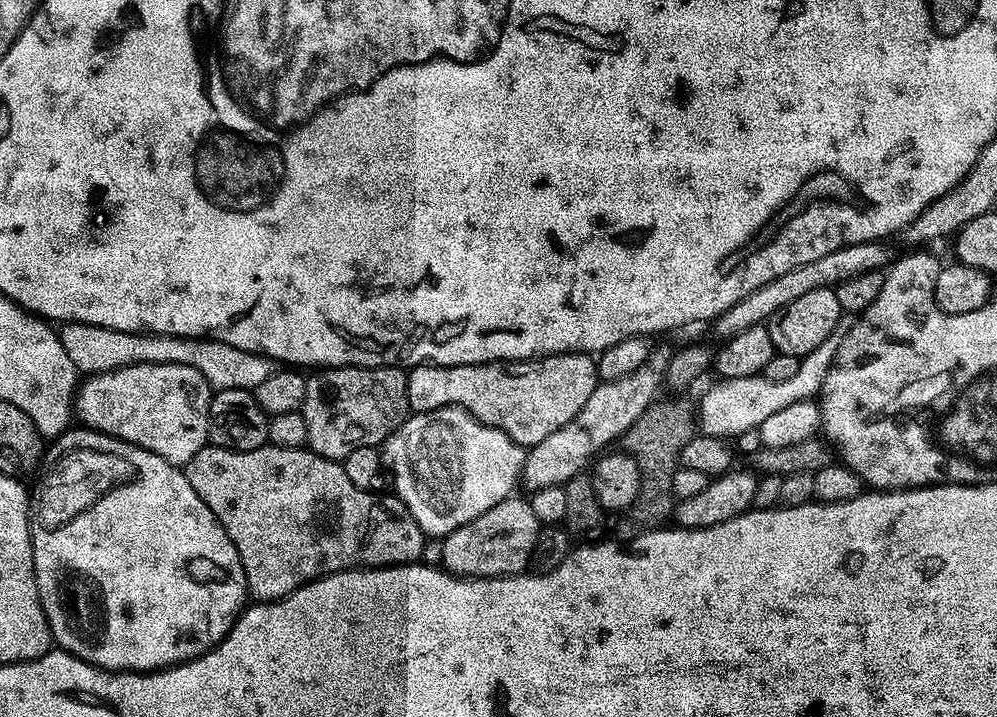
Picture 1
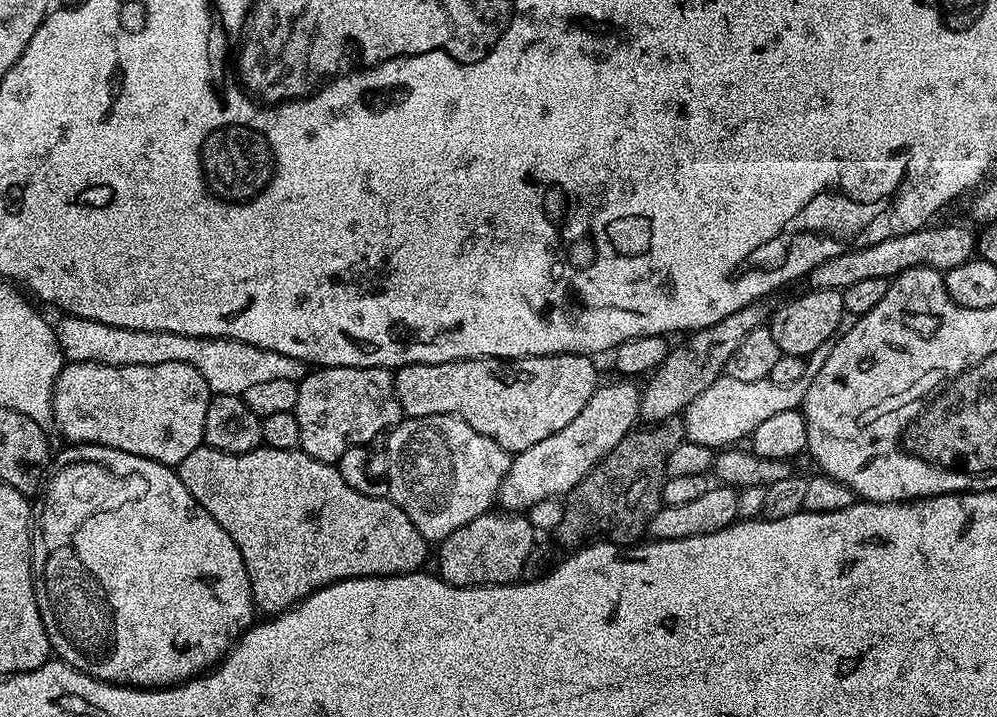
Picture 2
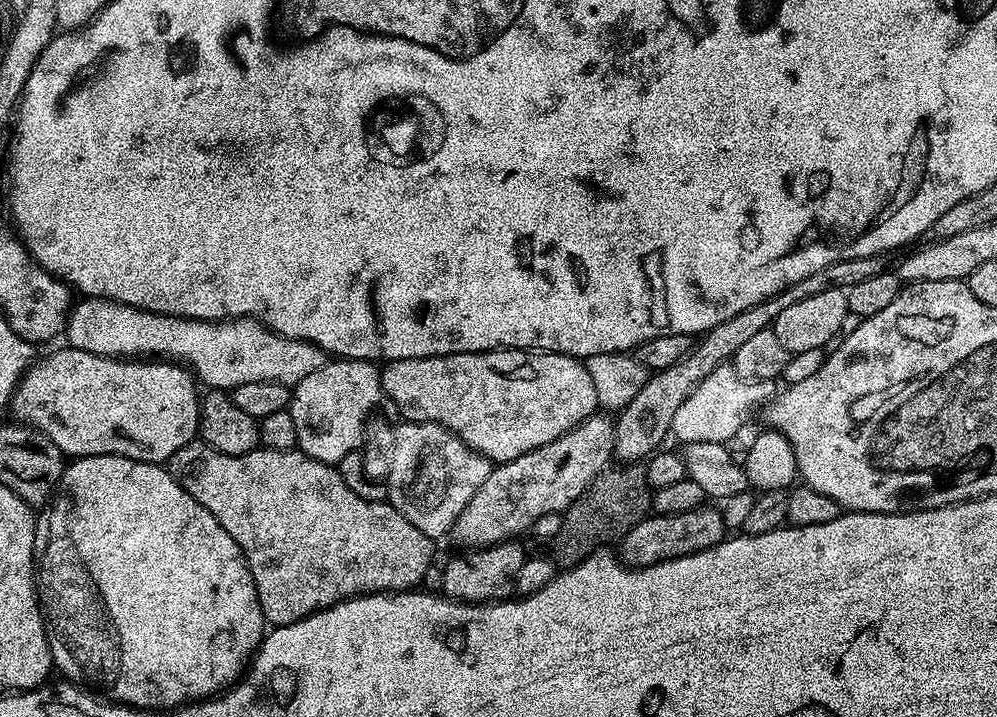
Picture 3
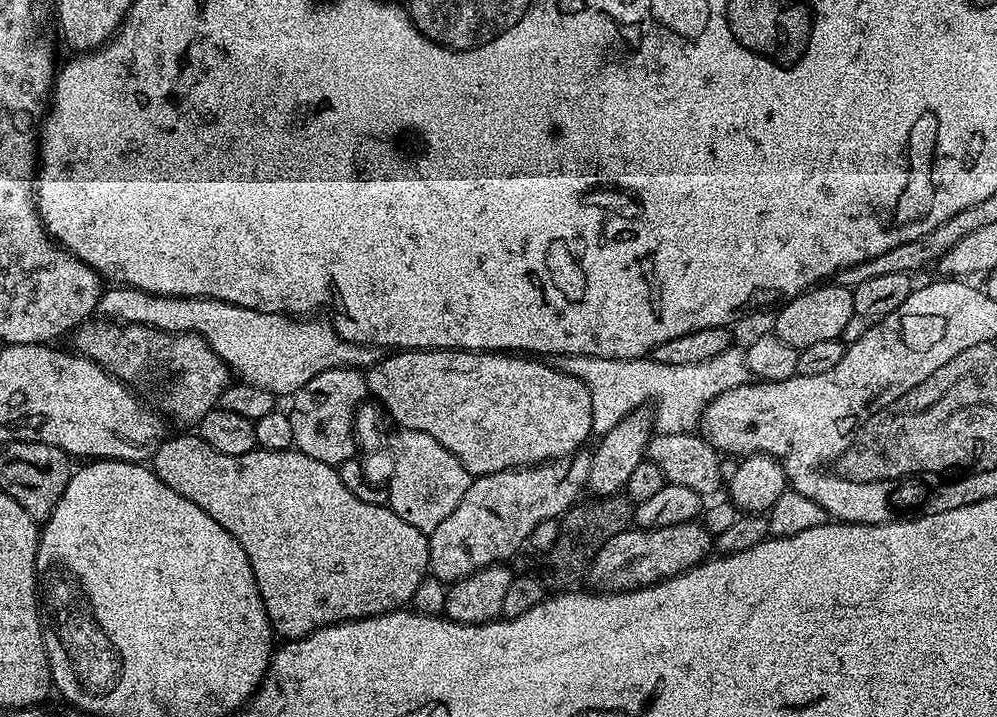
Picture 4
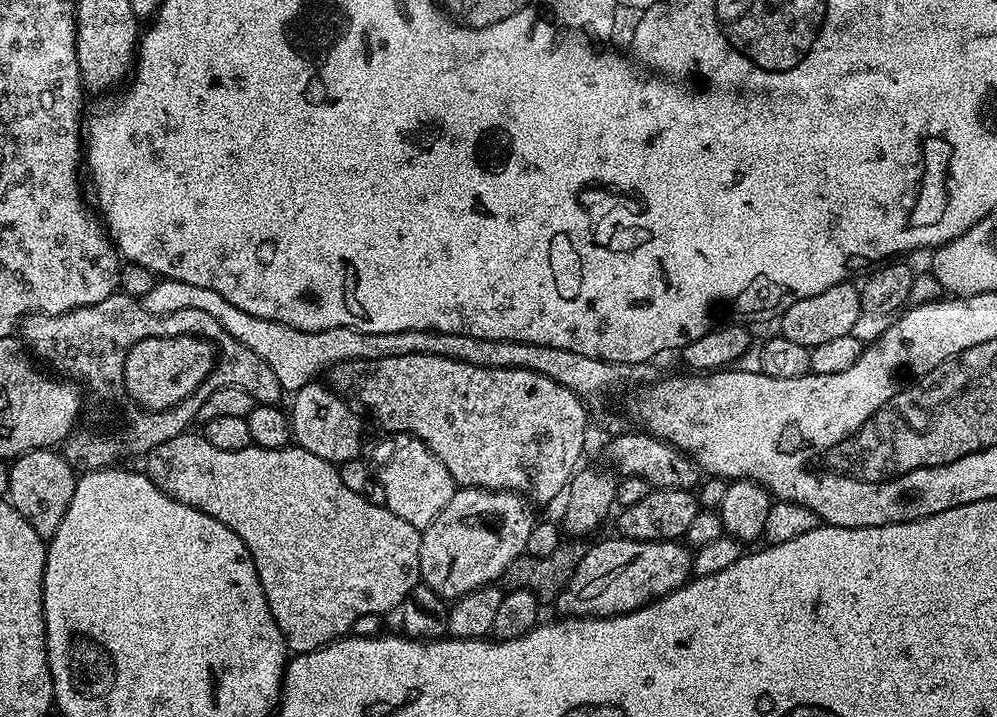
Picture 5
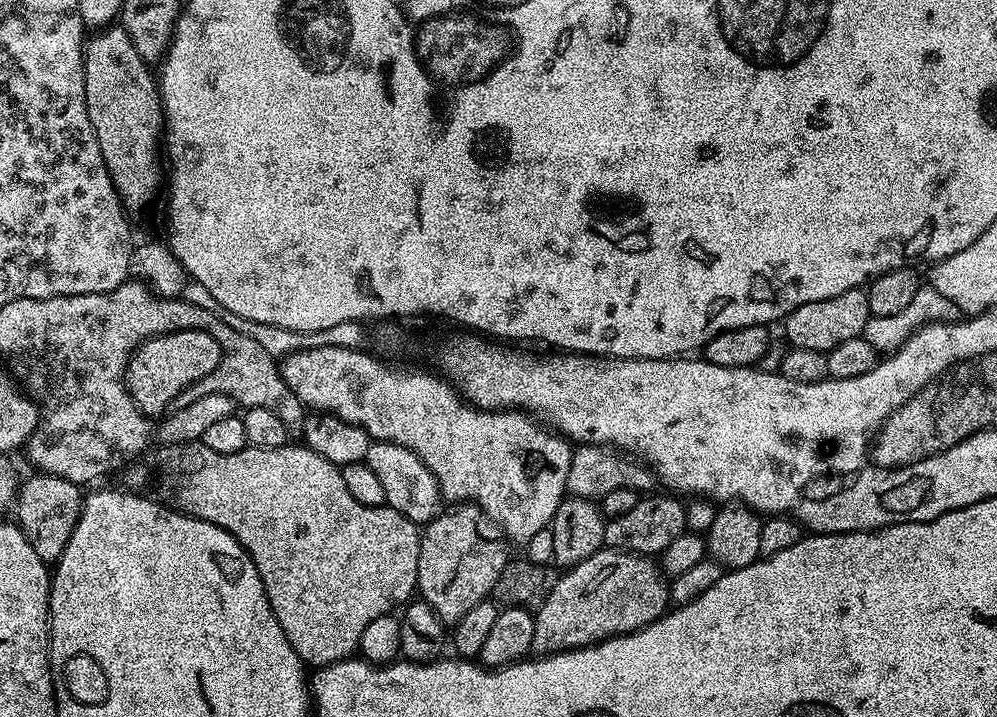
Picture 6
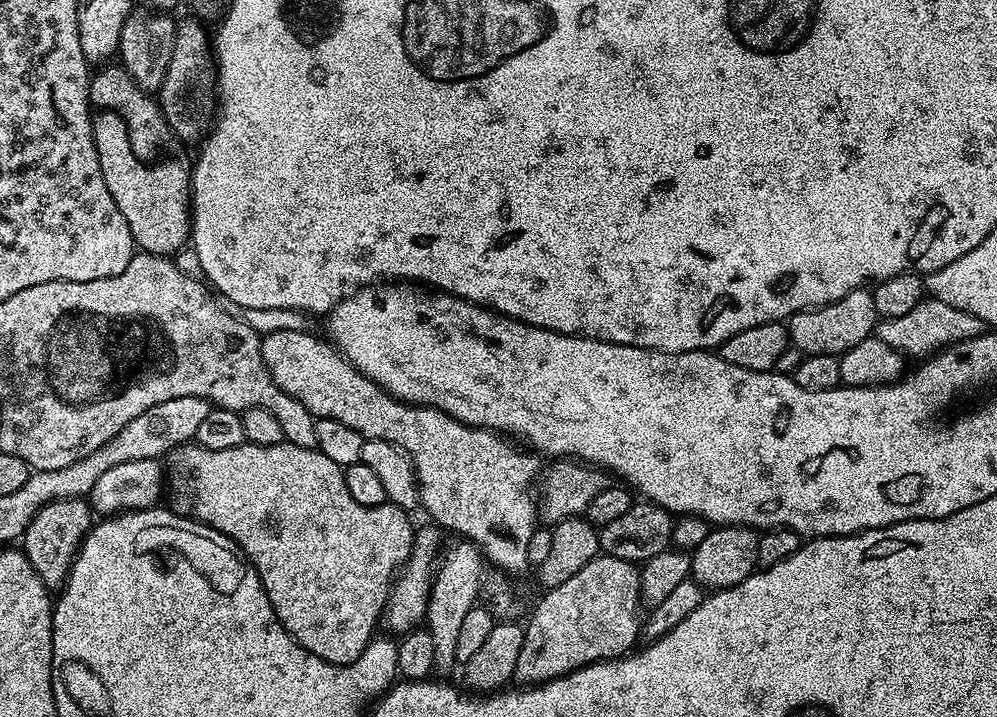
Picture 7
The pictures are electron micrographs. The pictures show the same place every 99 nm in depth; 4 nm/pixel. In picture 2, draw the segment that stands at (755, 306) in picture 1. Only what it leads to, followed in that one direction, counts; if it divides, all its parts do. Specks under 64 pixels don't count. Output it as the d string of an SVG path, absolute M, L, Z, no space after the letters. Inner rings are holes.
M940 224L937 228L925 226L910 234L898 234L886 238L882 242L874 242L874 246L866 246L858 250L850 250L846 254L838 254L809 272L806 277L807 287L818 290L843 290L863 282L866 278L882 278L888 280L911 268L937 268L941 274L954 266L962 266L962 262L973 259L978 248L978 240L973 229L959 228L956 224Z

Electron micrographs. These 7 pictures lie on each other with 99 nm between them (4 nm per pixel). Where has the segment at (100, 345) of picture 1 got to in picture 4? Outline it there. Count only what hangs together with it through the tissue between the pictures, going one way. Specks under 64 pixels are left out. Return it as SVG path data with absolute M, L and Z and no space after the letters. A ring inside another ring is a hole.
M112 286L109 290L101 291L98 312L105 321L121 324L144 324L147 328L156 328L159 332L193 332L198 334L222 358L233 373L236 372L245 384L262 386L262 390L270 390L278 398L295 396L310 378L335 368L358 368L367 370L381 359L381 349L367 344L355 344L336 333L331 323L316 318L293 318L282 312L260 312L242 306L234 306L221 300L207 300L205 296L154 296L151 292L143 292L127 286Z

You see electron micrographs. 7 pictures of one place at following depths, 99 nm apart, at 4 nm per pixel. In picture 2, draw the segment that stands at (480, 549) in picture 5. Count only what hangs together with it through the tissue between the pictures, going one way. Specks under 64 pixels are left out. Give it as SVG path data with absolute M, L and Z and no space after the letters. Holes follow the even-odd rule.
M632 382L620 383L624 384L608 384L605 388L604 385L597 387L590 402L586 402L586 406L582 406L581 412L575 416L574 422L570 422L570 426L562 426L562 430L558 430L558 434L550 434L550 438L542 438L542 442L530 446L530 450L522 450L512 456L512 465L509 466L498 493L499 507L504 507L501 509L512 514L520 514L530 506L534 506L534 502L542 502L542 498L563 497L571 488L578 486L578 482L582 482L582 478L586 478L586 474L591 468L603 456L610 454L610 450L614 450L614 446L618 446L618 442L622 442L624 436L637 427L638 421L641 419L641 389L635 388L632 385L635 383Z

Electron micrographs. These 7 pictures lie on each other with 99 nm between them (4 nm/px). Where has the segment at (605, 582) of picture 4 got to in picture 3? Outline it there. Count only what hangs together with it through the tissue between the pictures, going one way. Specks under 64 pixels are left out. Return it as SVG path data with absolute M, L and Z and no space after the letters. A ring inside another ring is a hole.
M701 506L694 510L686 510L686 514L666 514L645 516L634 530L630 530L619 541L618 556L629 568L645 568L670 558L678 558L686 554L698 554L702 550L710 550L726 539L723 514L719 507Z

